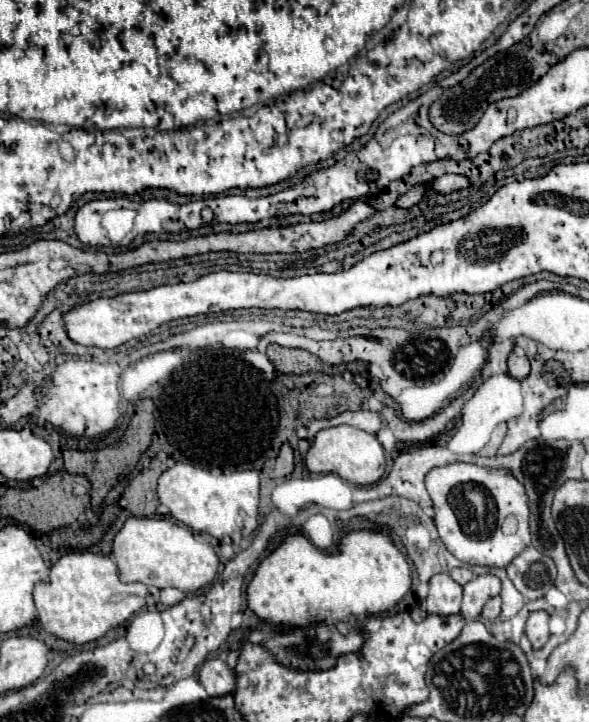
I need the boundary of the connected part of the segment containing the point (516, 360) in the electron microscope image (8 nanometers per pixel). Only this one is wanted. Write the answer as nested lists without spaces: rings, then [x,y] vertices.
[[[512,352],[510,358],[508,358],[508,372],[510,372],[510,376],[516,378],[516,380],[526,378],[526,376],[530,374],[530,362],[528,362],[528,358],[526,358],[526,356],[516,356],[516,354]]]

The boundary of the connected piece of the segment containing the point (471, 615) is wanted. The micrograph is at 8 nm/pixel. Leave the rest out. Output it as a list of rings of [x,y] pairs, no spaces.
[[[492,574],[476,576],[464,586],[464,598],[460,606],[460,614],[464,620],[474,620],[480,616],[484,604],[500,594],[500,580]]]

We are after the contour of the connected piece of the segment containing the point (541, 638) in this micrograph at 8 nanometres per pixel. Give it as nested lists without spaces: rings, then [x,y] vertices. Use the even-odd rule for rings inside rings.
[[[544,610],[530,614],[530,618],[526,622],[526,636],[528,636],[534,650],[540,650],[546,644],[548,636],[550,636],[548,622],[550,622],[550,616]]]

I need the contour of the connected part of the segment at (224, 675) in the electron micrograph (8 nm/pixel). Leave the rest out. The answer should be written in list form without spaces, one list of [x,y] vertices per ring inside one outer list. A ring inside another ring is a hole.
[[[220,658],[206,660],[198,672],[198,678],[208,696],[226,696],[234,692],[234,674]]]

